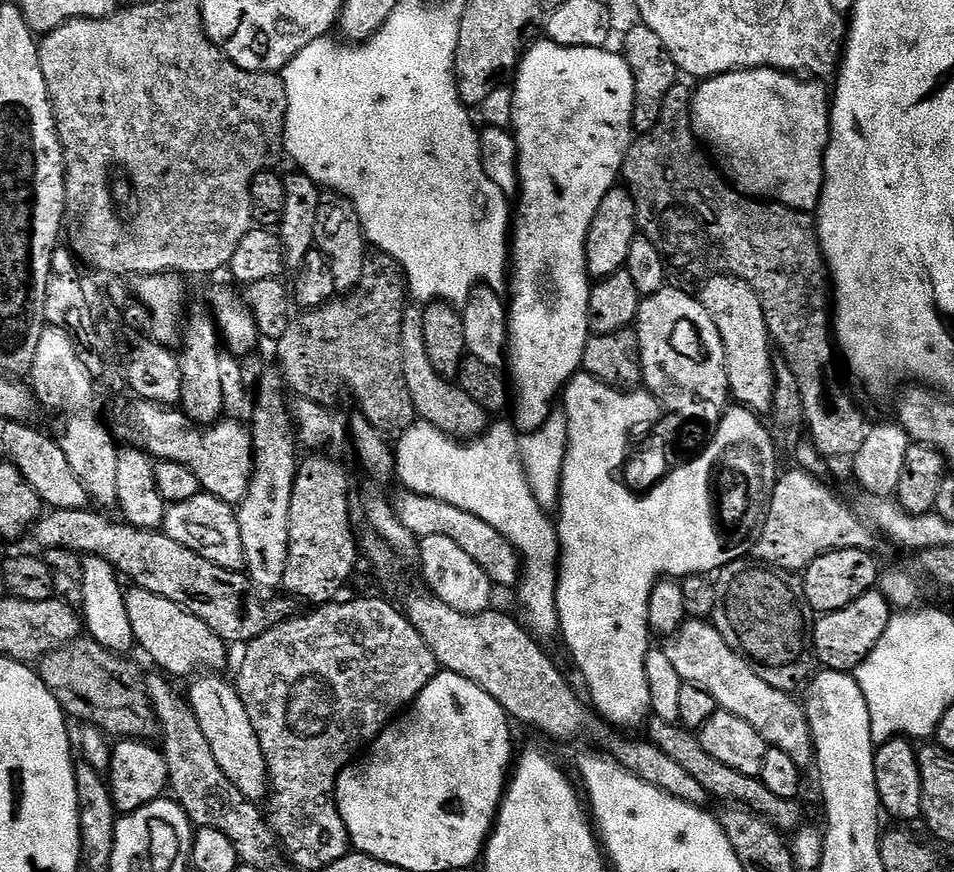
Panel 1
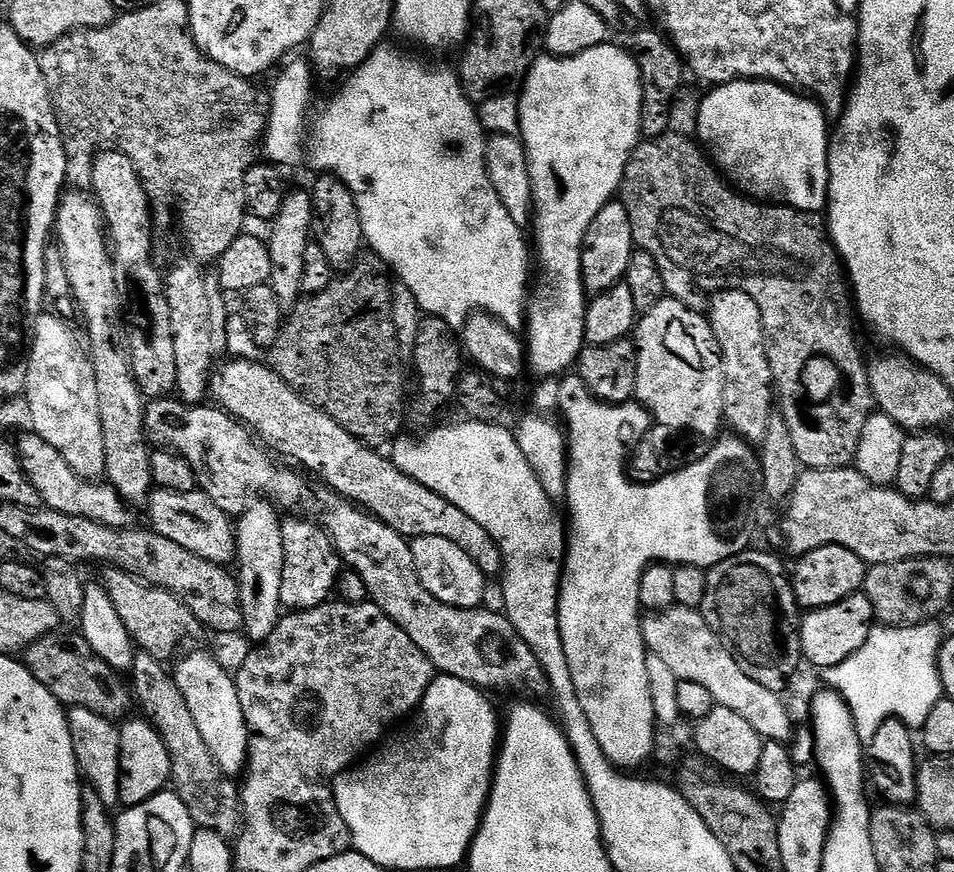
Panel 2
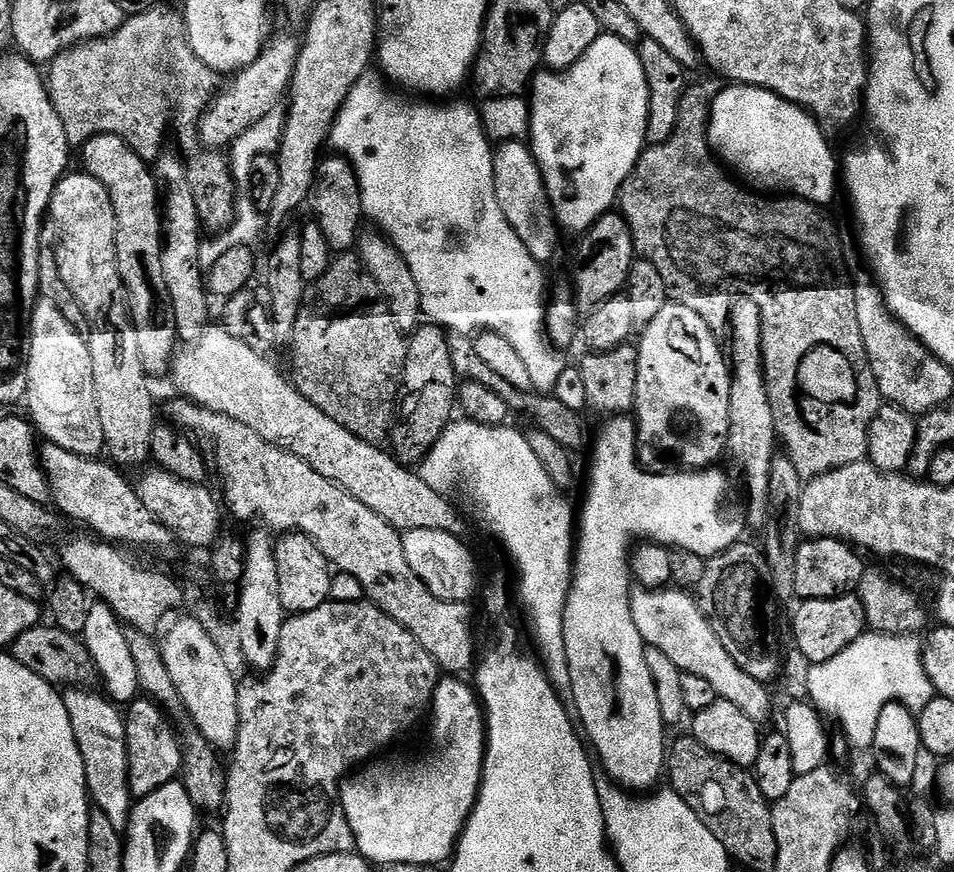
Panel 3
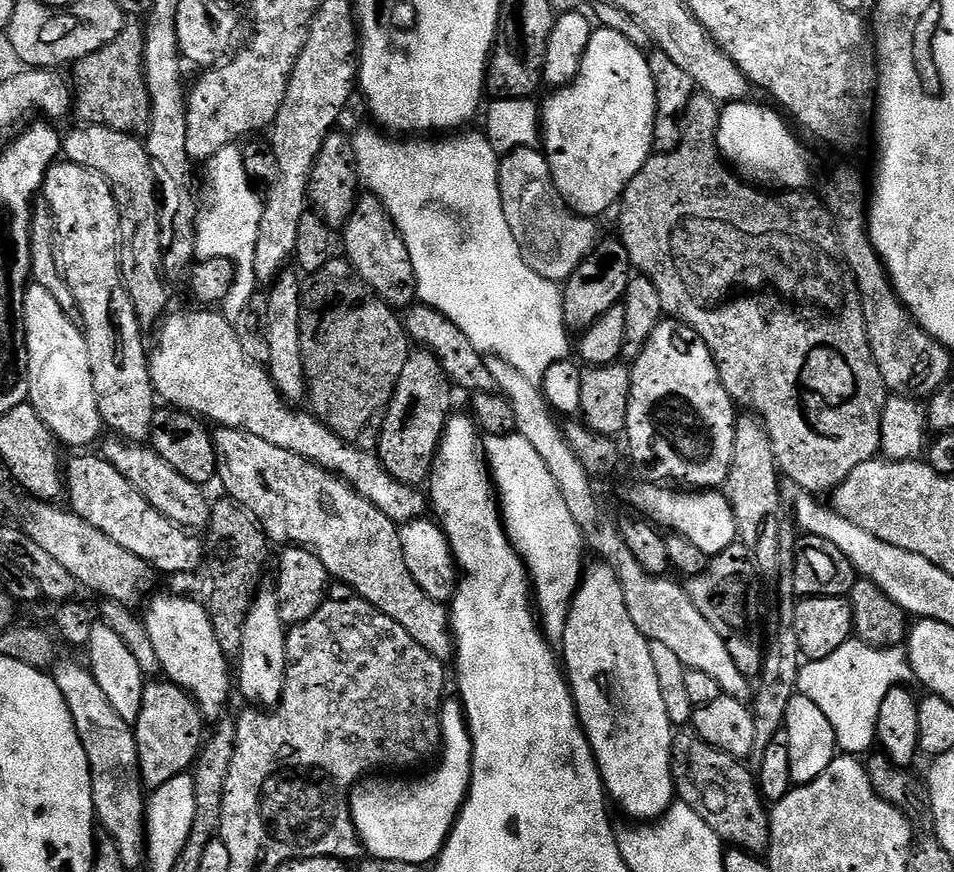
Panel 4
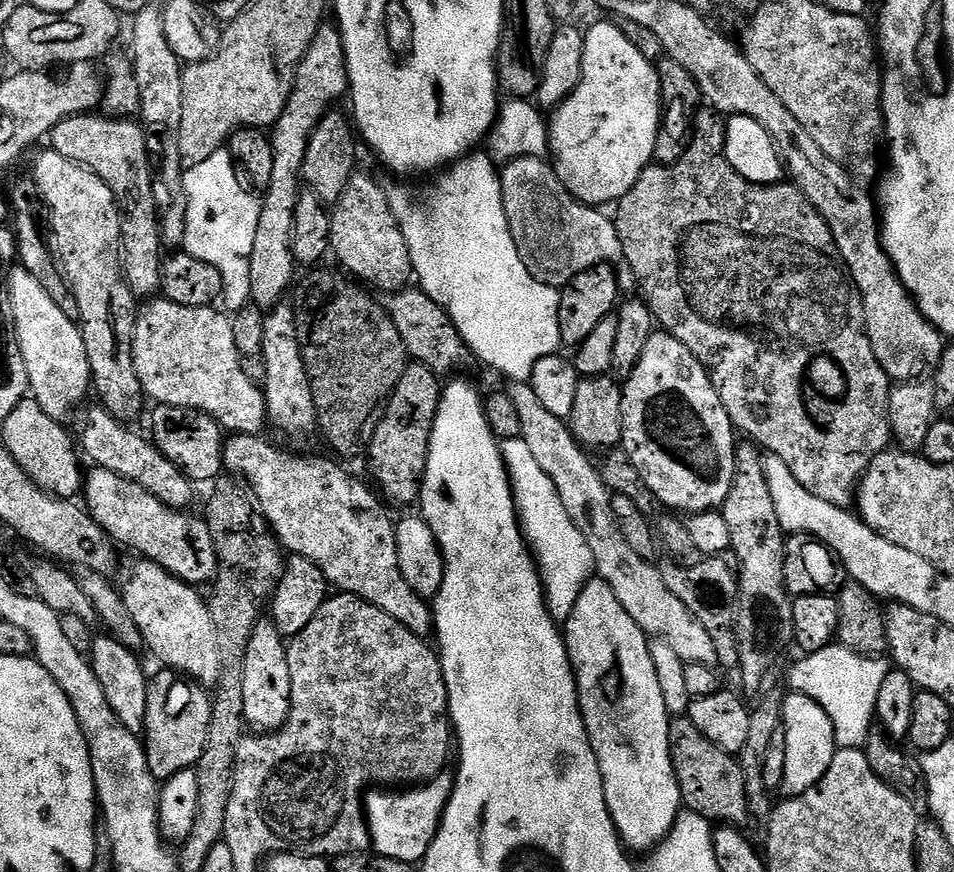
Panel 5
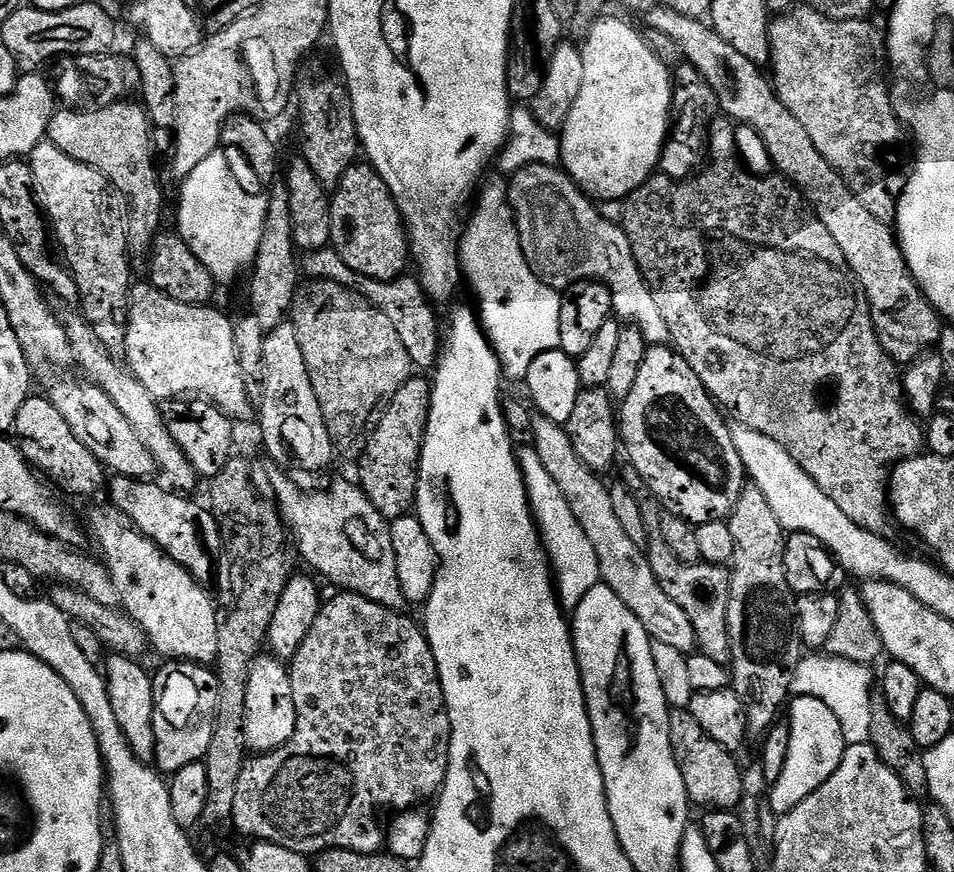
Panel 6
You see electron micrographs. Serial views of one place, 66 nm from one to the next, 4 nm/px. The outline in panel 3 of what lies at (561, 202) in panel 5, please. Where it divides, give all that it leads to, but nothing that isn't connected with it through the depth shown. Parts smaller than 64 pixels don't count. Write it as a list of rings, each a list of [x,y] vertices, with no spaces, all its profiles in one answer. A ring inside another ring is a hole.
[[[508,140],[495,149],[494,190],[498,198],[498,206],[502,206],[502,214],[506,214],[506,222],[522,238],[522,246],[530,250],[530,254],[540,265],[548,263],[560,252],[560,236],[562,229],[556,222],[556,213],[552,211],[552,203],[531,147],[520,140]]]

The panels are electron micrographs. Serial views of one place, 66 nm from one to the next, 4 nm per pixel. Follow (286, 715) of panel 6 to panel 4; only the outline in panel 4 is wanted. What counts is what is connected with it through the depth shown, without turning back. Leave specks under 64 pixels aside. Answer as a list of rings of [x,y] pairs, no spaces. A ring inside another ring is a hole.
[[[264,586],[257,591],[252,599],[250,610],[246,614],[246,626],[242,626],[242,646],[238,663],[240,663],[240,680],[238,676],[238,692],[249,700],[249,705],[259,706],[264,710],[271,710],[280,702],[284,683],[286,682],[286,642],[288,632],[282,622],[282,614],[278,610],[278,598],[276,597],[275,587]]]

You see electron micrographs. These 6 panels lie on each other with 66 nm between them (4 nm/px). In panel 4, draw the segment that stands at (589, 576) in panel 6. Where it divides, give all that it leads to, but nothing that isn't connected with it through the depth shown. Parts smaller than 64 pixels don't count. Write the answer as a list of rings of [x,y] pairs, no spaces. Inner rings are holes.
[[[518,434],[490,436],[483,441],[482,451],[500,502],[508,541],[516,547],[516,553],[528,568],[534,608],[543,634],[549,644],[563,645],[572,599],[586,571],[584,536],[566,507],[562,490],[558,490],[558,482],[554,482],[554,474],[550,474],[546,462],[542,462],[538,450],[534,450],[526,438]]]

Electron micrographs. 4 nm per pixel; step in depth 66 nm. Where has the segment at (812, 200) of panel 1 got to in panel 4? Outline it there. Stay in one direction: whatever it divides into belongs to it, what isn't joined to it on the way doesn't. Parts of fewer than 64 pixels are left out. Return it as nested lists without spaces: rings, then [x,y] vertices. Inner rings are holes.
[[[737,100],[721,107],[716,131],[716,144],[720,147],[721,156],[753,186],[764,190],[807,189],[812,180],[812,164],[799,138],[788,129],[789,121],[775,107],[752,103]]]

